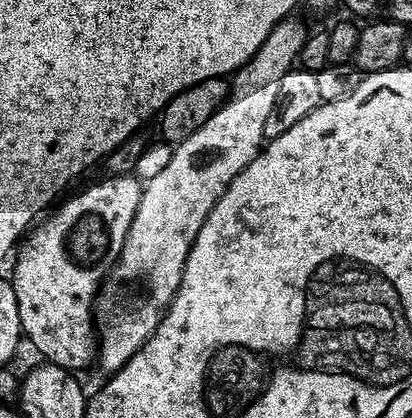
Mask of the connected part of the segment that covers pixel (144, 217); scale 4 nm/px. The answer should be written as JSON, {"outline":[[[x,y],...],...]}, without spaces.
{"outline":[[[289,16],[283,22],[278,23],[262,40],[262,48],[254,52],[254,56],[241,70],[231,75],[228,88],[228,98],[186,140],[175,143],[170,164],[166,164],[165,170],[154,180],[143,183],[138,200],[138,212],[134,212],[134,220],[130,220],[130,232],[126,232],[126,240],[122,244],[122,252],[118,260],[108,271],[108,277],[104,279],[101,287],[96,292],[96,304],[94,307],[94,329],[98,343],[98,366],[105,370],[105,375],[111,376],[120,370],[148,342],[156,333],[162,316],[170,308],[174,296],[178,292],[178,284],[182,280],[182,272],[186,268],[186,256],[190,256],[190,248],[214,204],[226,192],[230,180],[260,155],[266,139],[264,129],[266,120],[270,117],[270,111],[274,109],[274,99],[278,97],[278,83],[286,72],[290,72],[297,65],[302,44],[306,44],[310,30],[296,19]]]}

